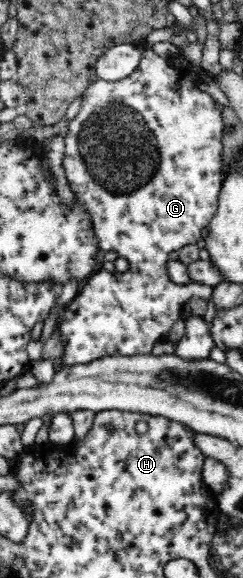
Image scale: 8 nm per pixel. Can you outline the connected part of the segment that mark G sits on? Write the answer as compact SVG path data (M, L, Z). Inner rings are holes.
M143 46L142 60L127 78L117 82L107 82L106 80L96 80L90 84L83 95L81 109L74 119L69 120L68 131L64 137L66 141L64 150L64 172L71 190L78 201L88 209L90 217L92 217L92 225L94 225L94 239L98 243L98 248L104 249L109 254L118 252L118 257L125 258L130 268L126 272L114 273L107 272L105 269L92 274L80 284L80 290L77 296L61 311L61 317L58 322L59 338L63 342L63 355L57 361L58 366L74 366L74 364L88 364L96 358L102 356L134 356L134 354L150 354L156 342L166 342L168 334L174 323L180 319L180 310L182 305L190 302L192 298L200 298L210 300L214 293L214 286L202 283L192 284L176 284L169 280L166 264L168 264L168 254L173 250L181 249L183 246L193 244L202 236L202 230L209 225L211 218L215 215L218 206L219 192L223 183L222 167L223 167L223 145L224 138L224 121L222 116L222 106L218 104L208 92L202 92L199 86L206 78L202 73L200 66L192 67L192 78L183 76L180 71L176 70L179 64L164 60L148 46Z

